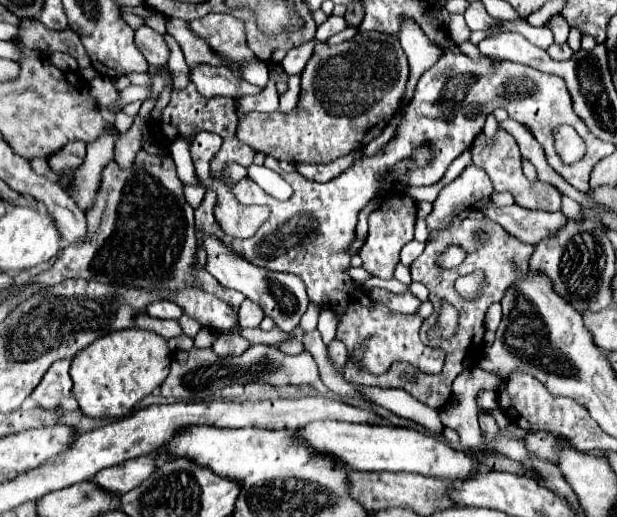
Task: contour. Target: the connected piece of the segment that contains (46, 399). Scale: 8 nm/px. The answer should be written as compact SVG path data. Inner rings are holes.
M59 360L53 364L45 376L41 378L39 386L33 390L31 398L43 410L57 410L61 400L71 394L71 376L69 376L71 360Z

